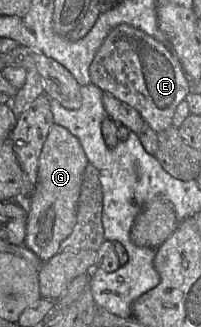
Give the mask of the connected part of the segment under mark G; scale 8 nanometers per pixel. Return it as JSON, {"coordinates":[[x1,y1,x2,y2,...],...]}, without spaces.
{"coordinates":[[53,123,39,156,35,188,25,199,27,221,23,245,32,250,43,262,60,252,61,243,73,230,87,164,88,159,78,138,63,126]]}

